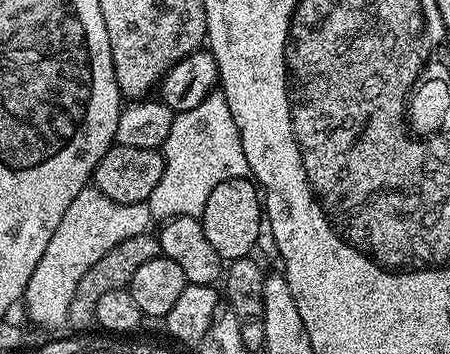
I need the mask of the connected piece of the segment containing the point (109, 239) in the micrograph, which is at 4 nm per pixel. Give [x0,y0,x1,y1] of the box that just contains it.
[22,185,152,331]

